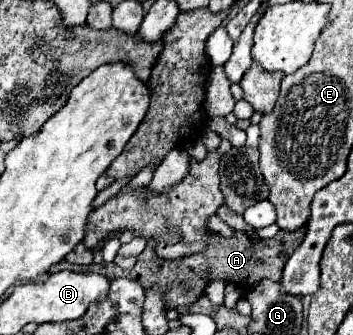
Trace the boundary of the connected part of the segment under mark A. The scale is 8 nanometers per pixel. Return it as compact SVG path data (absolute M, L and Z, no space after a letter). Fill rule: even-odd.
M306 227L296 229L296 231L282 231L280 229L272 239L258 239L258 241L250 239L242 231L238 231L236 237L230 237L230 239L214 233L210 237L210 243L208 243L204 253L196 253L196 255L190 255L190 257L184 257L178 261L162 261L162 259L154 257L154 245L146 245L146 249L138 255L138 263L132 271L130 269L124 271L114 263L104 263L104 265L94 263L94 265L82 267L82 269L100 273L108 279L126 277L126 279L138 281L144 289L160 287L164 293L166 309L176 309L176 307L194 303L204 293L204 287L212 279L224 279L224 281L230 281L230 283L244 287L244 289L250 289L254 283L258 283L262 279L280 281L282 269L284 269L290 253L294 253L294 249L304 241L304 235L306 235Z

